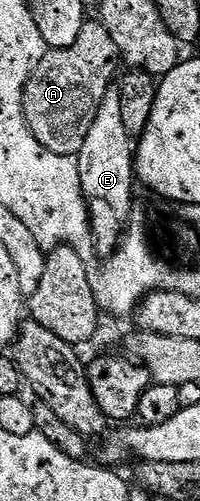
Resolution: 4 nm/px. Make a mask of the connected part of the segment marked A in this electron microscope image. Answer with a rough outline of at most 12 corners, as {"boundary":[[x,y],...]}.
{"boundary":[[83,24],[23,92],[41,147],[78,155],[116,80],[109,31]]}

